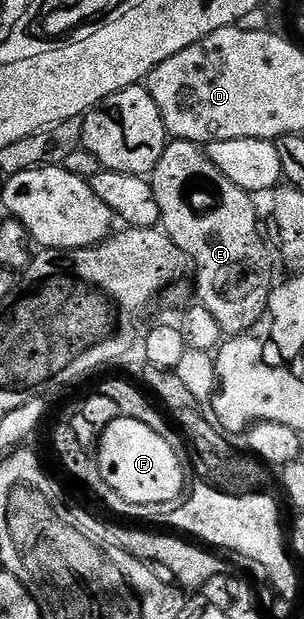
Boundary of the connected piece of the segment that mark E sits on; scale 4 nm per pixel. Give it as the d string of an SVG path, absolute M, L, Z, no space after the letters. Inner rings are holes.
M168 141L165 152L157 164L157 168L149 176L149 181L153 192L157 196L159 221L163 233L171 237L173 244L177 244L180 255L182 255L186 261L188 258L188 260L195 265L195 290L199 293L199 298L197 298L198 305L209 308L209 312L217 320L217 324L221 324L224 335L234 336L244 334L246 330L253 328L253 324L257 324L257 320L265 312L267 298L273 289L273 281L271 282L271 254L267 251L267 246L263 243L262 236L259 235L259 214L255 211L256 199L248 194L246 190L237 188L237 184L233 184L233 180L229 180L229 176L225 176L225 172L221 172L221 170L213 164L213 160L209 160L206 149L204 149L202 145L194 142Z

